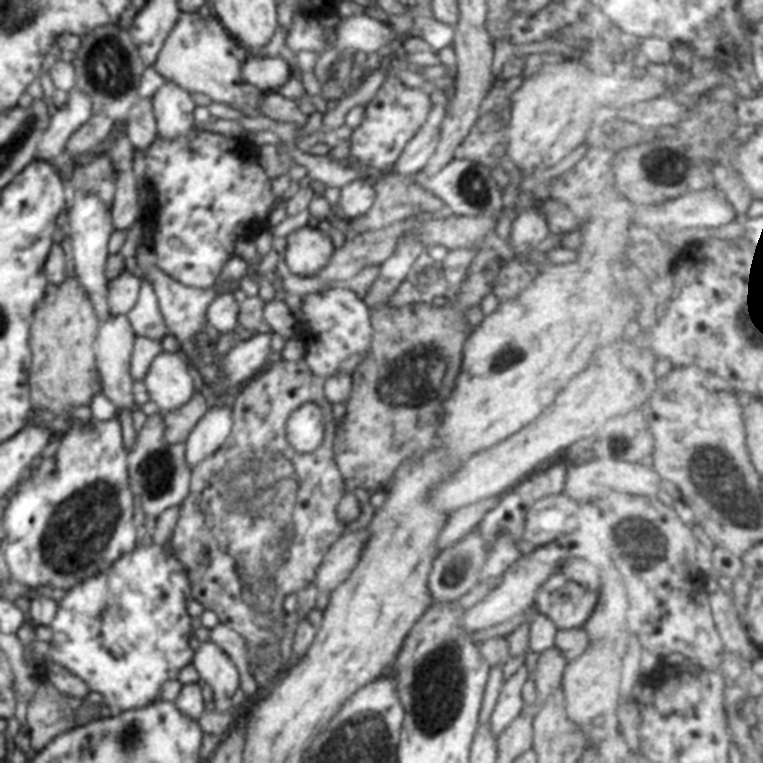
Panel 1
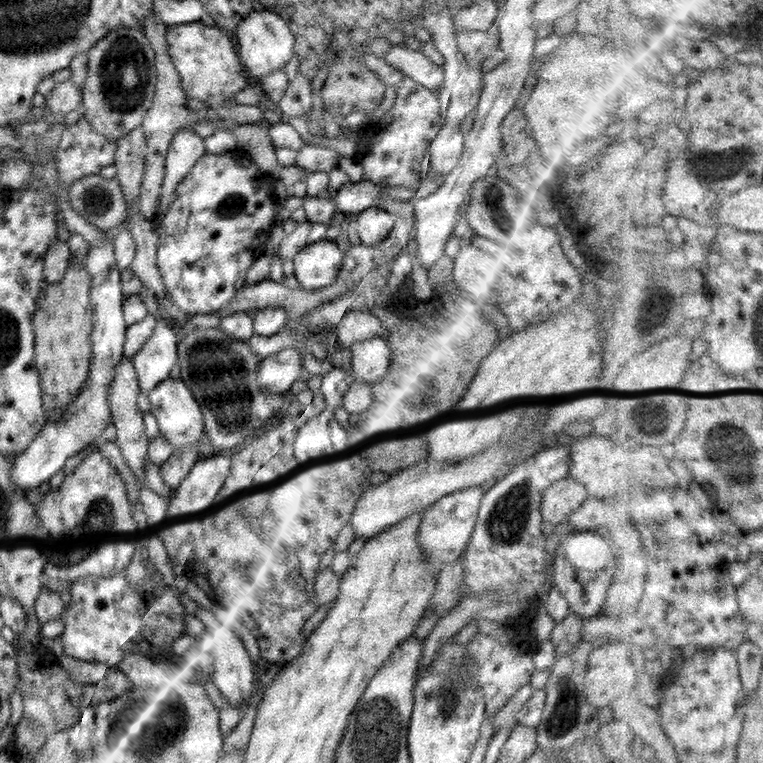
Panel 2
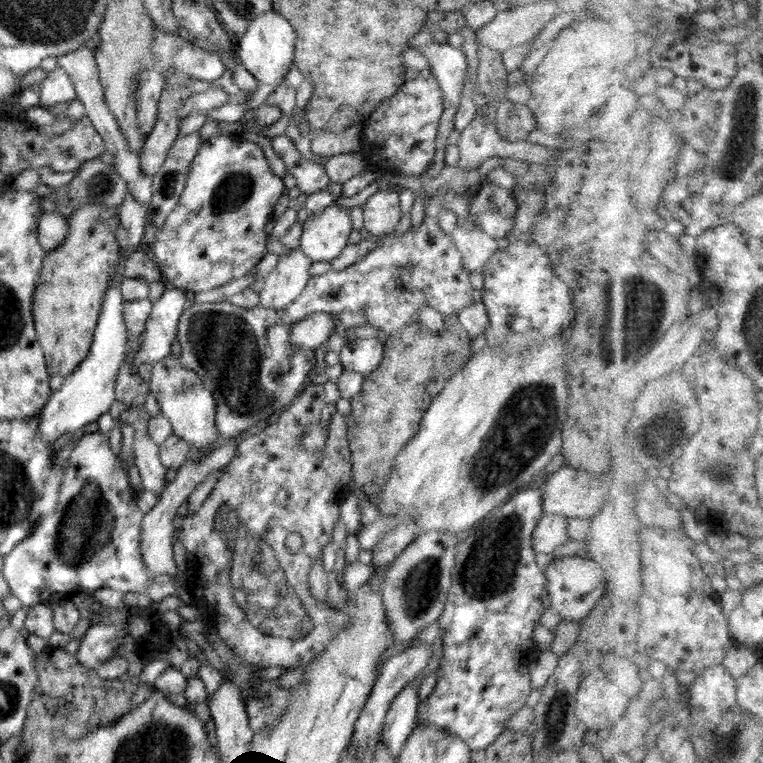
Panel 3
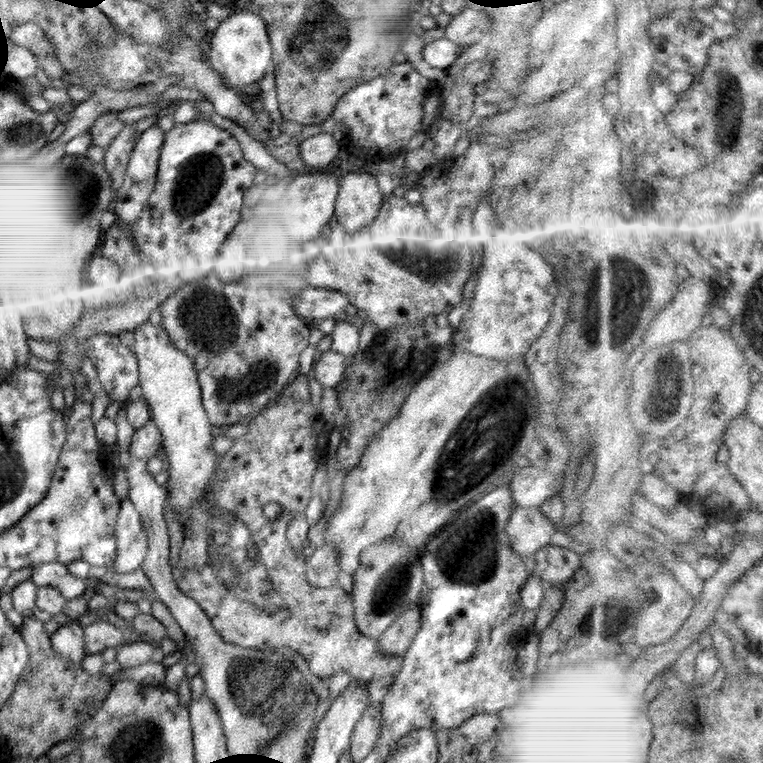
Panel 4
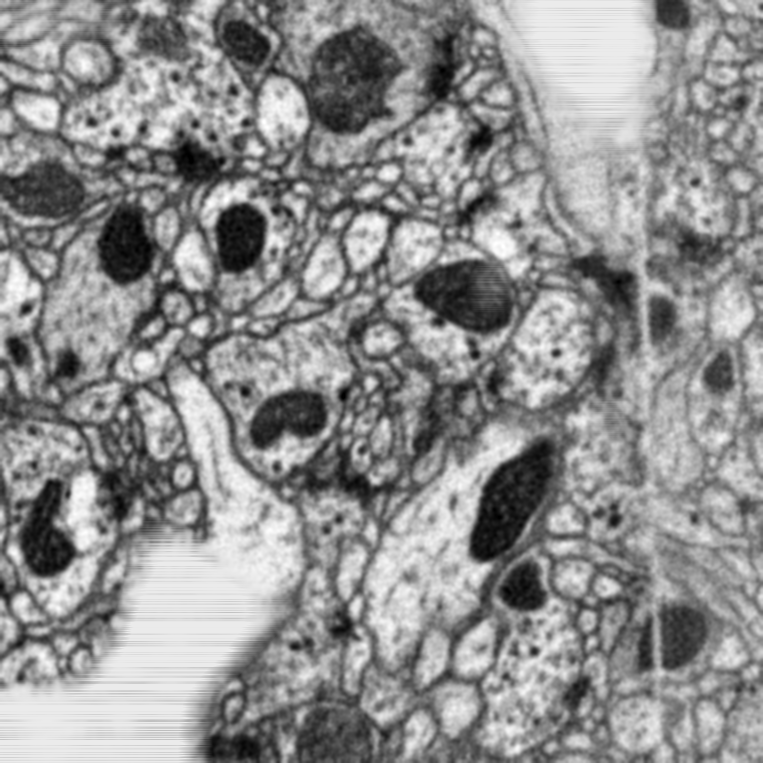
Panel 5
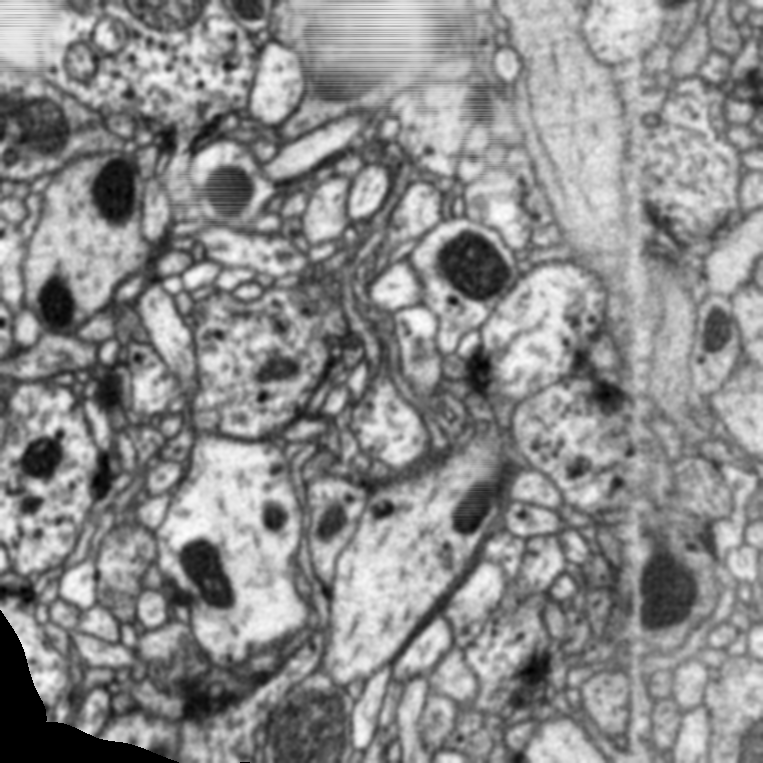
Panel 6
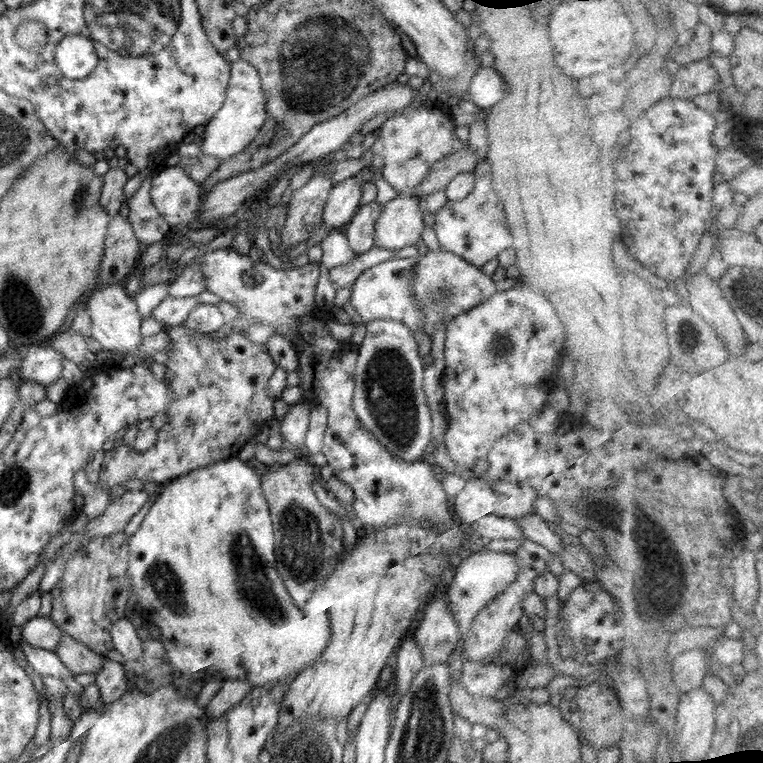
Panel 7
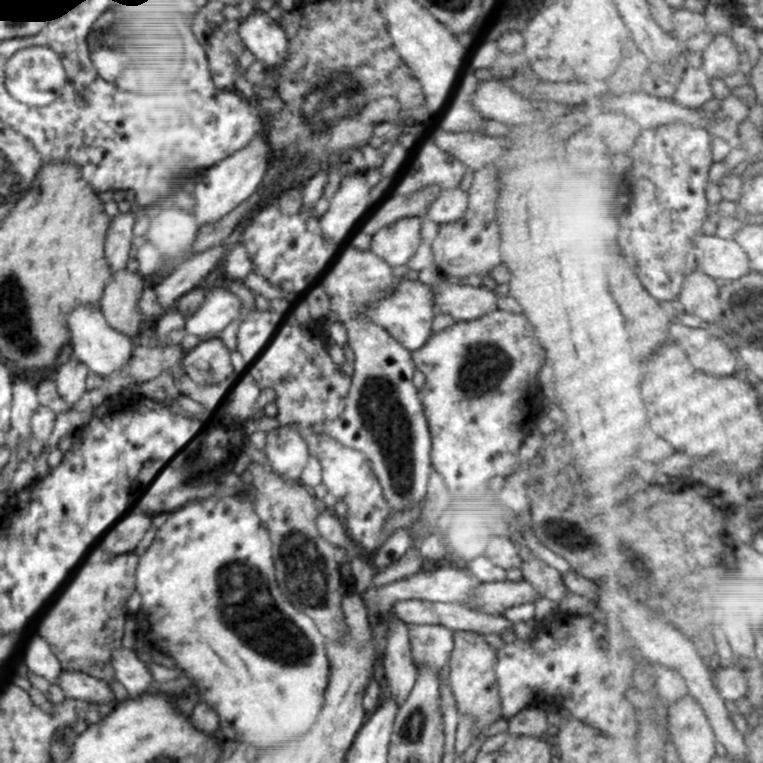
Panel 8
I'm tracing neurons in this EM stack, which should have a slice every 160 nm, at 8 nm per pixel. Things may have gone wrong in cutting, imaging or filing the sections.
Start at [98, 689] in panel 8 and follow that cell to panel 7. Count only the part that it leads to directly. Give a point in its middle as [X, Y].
[80, 659]

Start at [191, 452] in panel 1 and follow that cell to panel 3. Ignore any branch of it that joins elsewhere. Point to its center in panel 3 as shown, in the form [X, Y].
[157, 526]

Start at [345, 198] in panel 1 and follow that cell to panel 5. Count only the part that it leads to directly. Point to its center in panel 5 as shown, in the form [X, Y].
[416, 244]

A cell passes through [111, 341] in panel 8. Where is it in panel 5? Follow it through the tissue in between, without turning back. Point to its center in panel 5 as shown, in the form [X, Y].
[247, 571]

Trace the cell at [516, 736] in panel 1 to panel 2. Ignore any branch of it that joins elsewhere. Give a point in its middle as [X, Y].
[523, 742]

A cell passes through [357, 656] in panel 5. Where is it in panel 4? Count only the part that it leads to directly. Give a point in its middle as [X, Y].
[321, 570]

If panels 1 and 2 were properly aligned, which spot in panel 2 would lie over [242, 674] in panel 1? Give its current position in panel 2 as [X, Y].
[257, 649]

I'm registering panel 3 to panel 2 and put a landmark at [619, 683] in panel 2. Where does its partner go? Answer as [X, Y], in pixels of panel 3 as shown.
[612, 704]

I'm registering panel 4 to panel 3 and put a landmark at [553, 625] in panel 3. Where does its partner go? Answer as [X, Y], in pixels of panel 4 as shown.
[534, 610]

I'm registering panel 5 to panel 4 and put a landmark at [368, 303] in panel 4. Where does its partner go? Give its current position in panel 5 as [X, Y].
[409, 346]

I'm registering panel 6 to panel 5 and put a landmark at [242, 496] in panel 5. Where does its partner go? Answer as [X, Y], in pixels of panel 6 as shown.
[227, 453]

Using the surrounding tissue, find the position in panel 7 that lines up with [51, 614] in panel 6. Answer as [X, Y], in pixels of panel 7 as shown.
[21, 634]

